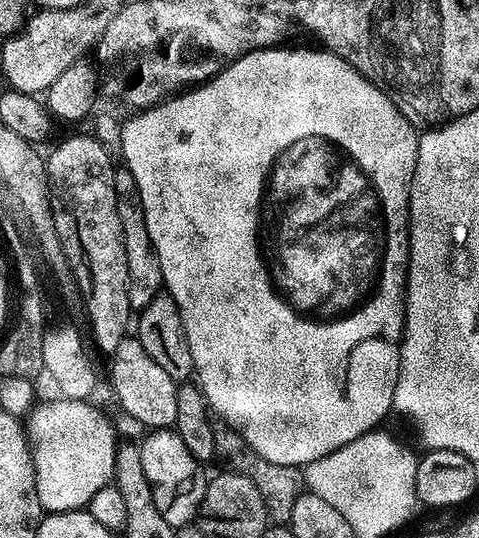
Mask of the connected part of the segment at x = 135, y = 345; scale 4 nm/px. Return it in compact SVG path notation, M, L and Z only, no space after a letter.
M125 335L122 343L110 354L112 361L112 389L116 392L116 401L140 425L148 425L149 430L167 429L175 426L178 415L178 383L146 355L146 347L142 347L140 338Z

